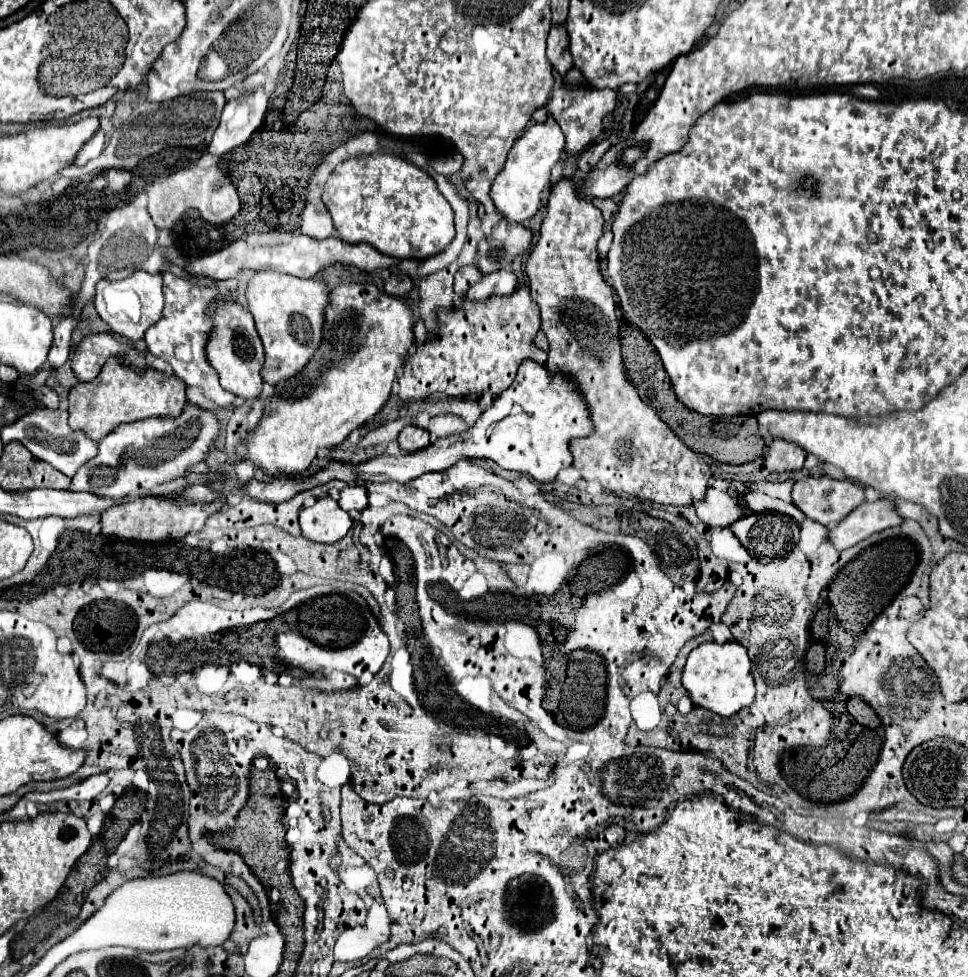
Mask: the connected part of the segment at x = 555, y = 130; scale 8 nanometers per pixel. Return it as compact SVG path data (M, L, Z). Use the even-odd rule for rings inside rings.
M551 117L541 125L527 127L523 135L511 147L511 153L505 161L505 167L499 171L491 185L491 199L495 203L497 213L501 213L511 223L523 223L533 217L541 205L541 193L549 187L549 177L553 165L561 159L561 151L565 145L565 137Z

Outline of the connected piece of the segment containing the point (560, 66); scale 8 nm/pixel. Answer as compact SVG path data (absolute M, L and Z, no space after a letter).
M555 25L547 39L547 59L561 77L573 67L571 53L567 51L567 45L569 45L569 39L567 39L565 25Z

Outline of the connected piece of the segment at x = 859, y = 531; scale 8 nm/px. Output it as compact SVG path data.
M889 501L863 503L829 531L829 541L835 545L835 549L843 551L879 531L901 525L901 521L903 519L895 513L893 503Z

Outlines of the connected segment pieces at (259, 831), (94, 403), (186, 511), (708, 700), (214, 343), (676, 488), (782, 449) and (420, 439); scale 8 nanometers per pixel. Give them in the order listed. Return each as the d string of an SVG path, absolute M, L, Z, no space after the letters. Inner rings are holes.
M269 765L265 771L253 769L251 771L251 793L247 799L247 805L239 811L237 823L233 829L225 831L207 831L205 839L225 851L239 853L243 861L249 865L249 869L255 873L255 877L267 887L267 889L279 889L281 891L281 905L287 911L283 917L283 937L285 943L301 943L299 951L303 949L303 899L295 891L289 875L289 847L285 843L285 827L281 825L283 817L283 793L279 779L275 777L275 769Z
M111 357L97 379L85 385L77 385L69 393L69 425L71 429L81 429L93 441L101 441L121 423L133 423L147 417L179 417L187 403L187 385L175 375L165 375L155 369L145 369L143 373L123 365L119 359Z
M165 487L153 491L151 495L139 497L131 503L119 503L111 509L105 509L101 513L101 533L117 533L121 539L135 539L135 541L149 541L159 543L165 539L181 539L187 533L197 533L203 529L207 517L219 513L223 507L227 507L227 497L217 497L215 501L207 505L171 505L171 501L159 501L155 493L171 493L165 491Z
M711 641L695 647L689 653L683 669L683 687L687 689L695 707L703 707L721 717L731 717L737 711L749 707L755 699L755 685L747 649L737 641L723 645Z
M227 301L217 305L213 319L215 319L215 331L211 333L211 339L207 343L207 359L211 367L219 373L221 387L241 399L259 397L263 389L263 379L259 369L265 357L263 357L263 345L257 335L251 313L245 307L237 305L235 301Z
M563 179L549 191L547 215L539 229L539 239L527 259L529 289L535 303L541 307L541 325L549 339L551 351L547 359L547 369L551 375L565 373L577 381L579 393L583 393L587 405L591 407L591 423L595 429L591 435L571 441L573 467L581 471L585 481L597 481L601 487L615 495L639 497L645 501L655 501L663 505L691 505L693 499L703 499L709 489L707 481L711 477L709 465L697 453L693 453L671 429L663 423L653 407L641 401L635 387L629 383L623 371L621 343L619 343L619 321L615 317L615 301L611 287L603 281L599 271L597 241L603 233L603 215L587 199L579 197L573 181Z
M775 439L765 457L765 469L769 473L791 473L803 467L805 451L785 439Z
M405 427L401 433L399 433L399 447L401 451L405 453L415 453L415 451L421 451L429 445L429 433L421 427Z

